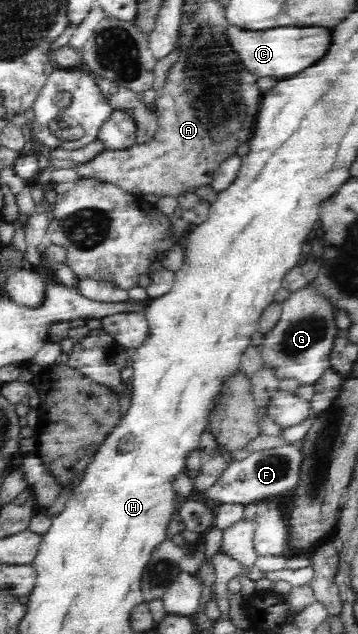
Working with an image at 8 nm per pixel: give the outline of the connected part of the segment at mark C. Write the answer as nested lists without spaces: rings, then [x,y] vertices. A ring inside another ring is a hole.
[[[238,26],[225,29],[225,40],[229,48],[236,53],[241,66],[252,76],[259,77],[293,77],[295,73],[307,69],[327,53],[327,41],[331,41],[331,29],[315,29],[295,27],[277,27],[264,31],[248,31]],[[295,57],[295,59],[293,59]]]

